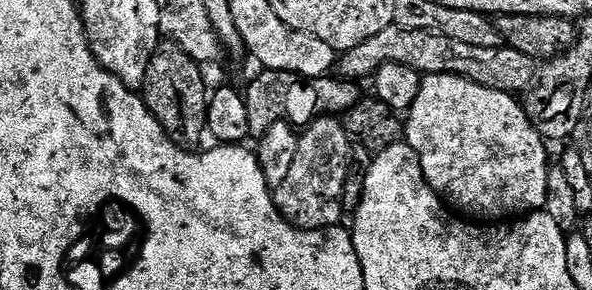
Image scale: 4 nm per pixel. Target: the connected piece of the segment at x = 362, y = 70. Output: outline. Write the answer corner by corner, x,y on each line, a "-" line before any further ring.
391,25
379,32
379,36
371,36
371,40
363,40
363,44
344,51
339,58
339,74
345,80
369,80
376,75
379,68
389,62
398,62
407,68
418,70
423,76
459,76
483,88
517,96
534,85
539,70
538,67
533,67
536,66
534,59
528,58
524,49
516,49
512,50
508,44
495,48
479,48
476,44
463,44
460,40
450,40
448,36
439,36
435,32
407,32

